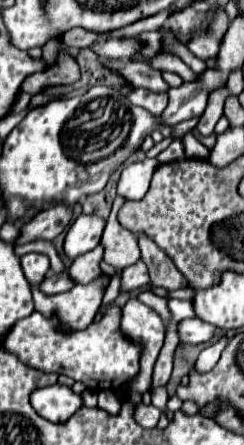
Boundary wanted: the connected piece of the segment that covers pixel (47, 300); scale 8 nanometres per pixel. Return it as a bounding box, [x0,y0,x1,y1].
[32,274,109,330]

